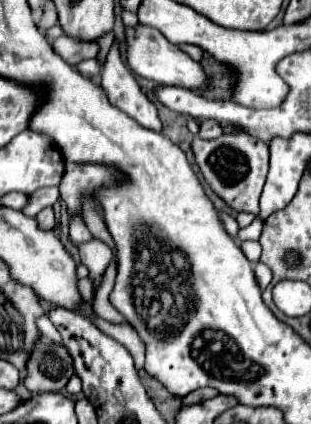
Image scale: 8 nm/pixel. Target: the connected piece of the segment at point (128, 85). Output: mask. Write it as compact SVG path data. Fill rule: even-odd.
M116 43L112 45L106 65L102 69L102 89L106 91L114 107L128 113L142 127L152 131L162 131L162 123L158 119L154 103L150 103L150 99L140 91L136 79L122 63Z

